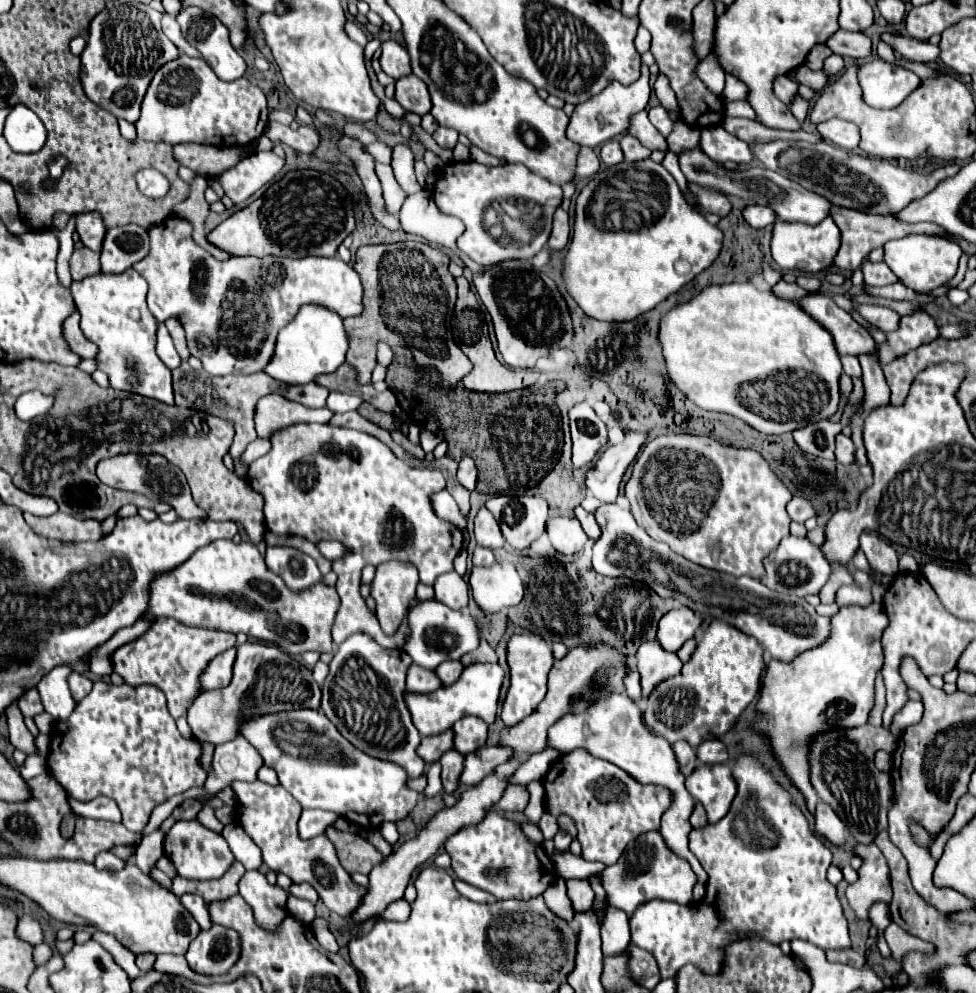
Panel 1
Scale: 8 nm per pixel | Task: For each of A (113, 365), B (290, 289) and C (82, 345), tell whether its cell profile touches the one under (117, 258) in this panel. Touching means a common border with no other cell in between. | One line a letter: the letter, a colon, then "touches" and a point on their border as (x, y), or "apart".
A: touches (115, 273)
B: touches (147, 252)
C: apart

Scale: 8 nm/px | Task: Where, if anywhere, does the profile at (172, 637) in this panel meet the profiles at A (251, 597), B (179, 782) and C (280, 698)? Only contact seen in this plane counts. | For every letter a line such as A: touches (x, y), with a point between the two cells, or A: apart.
A: touches (194, 625)
B: touches (160, 690)
C: touches (192, 701)

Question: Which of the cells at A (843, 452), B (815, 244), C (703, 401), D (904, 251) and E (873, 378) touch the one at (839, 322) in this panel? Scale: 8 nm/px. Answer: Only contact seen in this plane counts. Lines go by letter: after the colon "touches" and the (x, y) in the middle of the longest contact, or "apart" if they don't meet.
A: apart
B: apart
C: touches (820, 324)
D: apart
E: touches (866, 354)

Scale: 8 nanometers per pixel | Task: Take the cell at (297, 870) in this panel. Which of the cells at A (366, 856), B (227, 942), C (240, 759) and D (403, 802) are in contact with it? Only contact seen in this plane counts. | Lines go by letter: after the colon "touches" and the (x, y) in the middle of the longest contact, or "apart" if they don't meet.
A: touches (336, 853)
B: apart
C: touches (243, 781)
D: touches (291, 795)

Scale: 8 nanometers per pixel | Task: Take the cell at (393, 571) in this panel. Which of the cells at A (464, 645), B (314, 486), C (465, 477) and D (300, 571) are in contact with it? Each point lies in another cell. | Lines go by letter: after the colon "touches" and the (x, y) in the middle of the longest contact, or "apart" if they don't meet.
A: touches (409, 607)
B: touches (402, 561)
C: apart
D: apart

